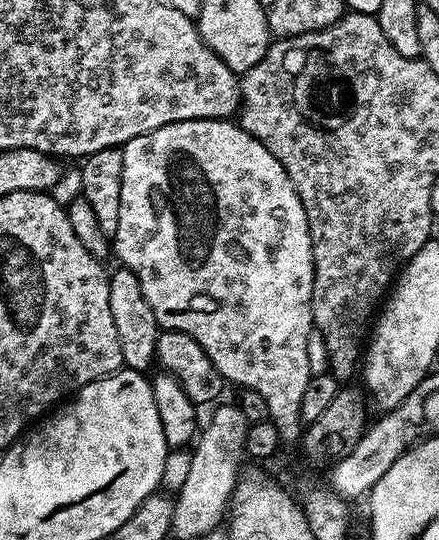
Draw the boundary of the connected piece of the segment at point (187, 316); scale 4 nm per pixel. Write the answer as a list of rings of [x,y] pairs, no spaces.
[[[234,119],[221,120],[186,120],[161,126],[144,136],[138,136],[122,145],[123,169],[121,170],[121,218],[117,222],[117,230],[113,237],[113,256],[119,259],[122,267],[137,274],[137,282],[141,282],[141,294],[145,294],[145,302],[153,306],[153,314],[157,318],[160,329],[177,330],[189,334],[189,338],[197,338],[201,342],[201,350],[209,354],[209,362],[217,366],[224,381],[235,383],[235,386],[252,388],[265,398],[265,406],[269,406],[269,419],[275,423],[284,442],[298,441],[304,427],[301,418],[301,397],[305,394],[305,386],[309,386],[309,378],[313,375],[311,368],[311,352],[307,349],[307,339],[313,336],[311,323],[311,299],[313,298],[313,246],[309,234],[309,222],[305,218],[305,206],[301,206],[301,198],[297,190],[293,190],[293,182],[289,182],[289,174],[285,174],[285,166],[257,142],[244,128],[239,127]]]

